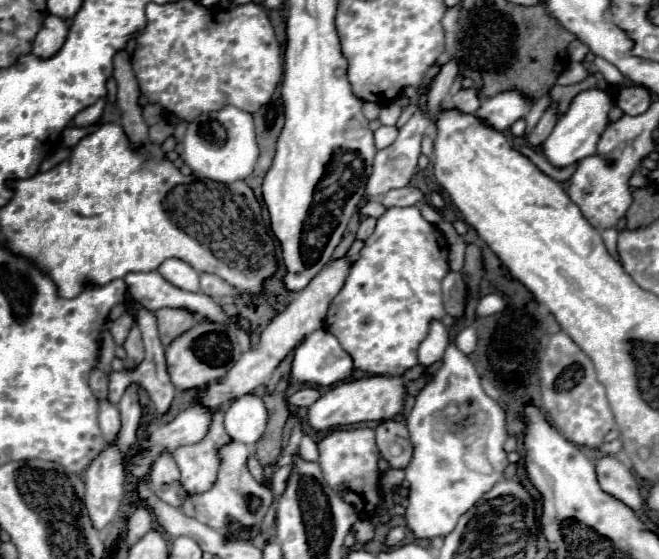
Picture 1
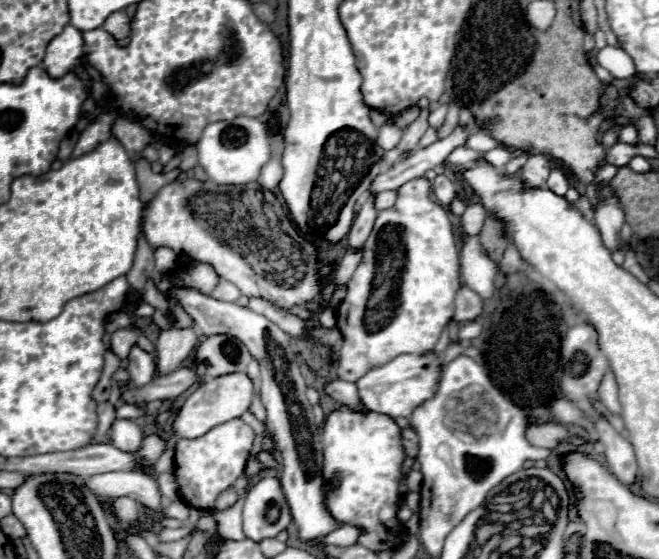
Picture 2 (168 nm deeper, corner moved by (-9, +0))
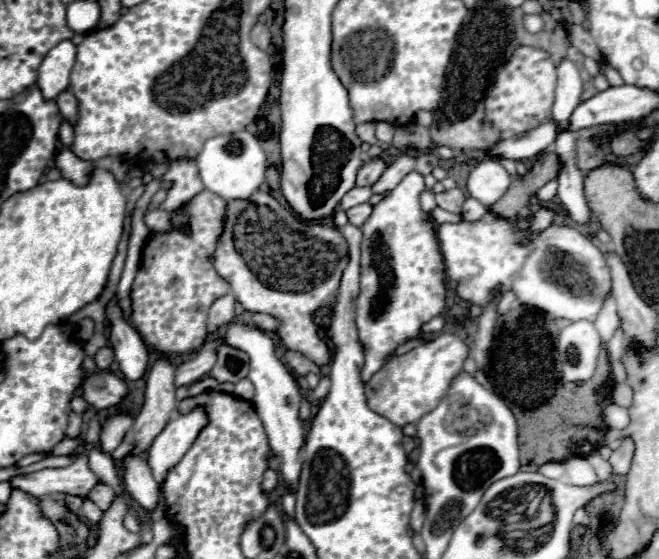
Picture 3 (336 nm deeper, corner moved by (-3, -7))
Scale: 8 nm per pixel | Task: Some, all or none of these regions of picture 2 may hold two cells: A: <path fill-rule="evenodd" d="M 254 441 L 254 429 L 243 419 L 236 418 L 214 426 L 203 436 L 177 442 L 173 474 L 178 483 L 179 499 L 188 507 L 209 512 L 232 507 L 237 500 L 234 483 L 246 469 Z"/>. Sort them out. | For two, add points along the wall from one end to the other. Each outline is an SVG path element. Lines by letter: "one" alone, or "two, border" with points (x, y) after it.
A: two, border (233, 487), (228, 488), (216, 500), (212, 508), (213, 511)

